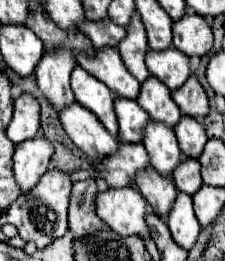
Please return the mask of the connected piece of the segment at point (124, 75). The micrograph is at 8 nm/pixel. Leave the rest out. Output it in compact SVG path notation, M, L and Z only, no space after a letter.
M100 49L94 57L78 55L78 65L100 79L118 97L136 99L140 93L140 83L124 67L118 49Z

